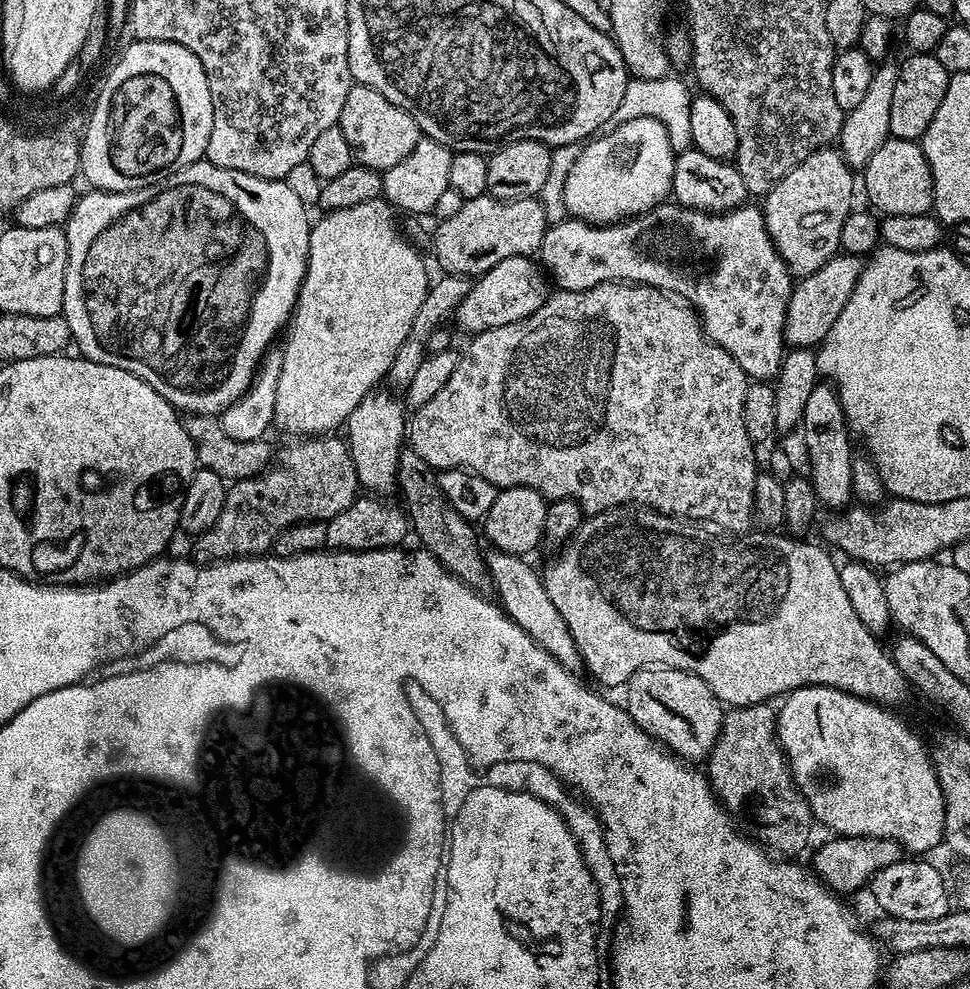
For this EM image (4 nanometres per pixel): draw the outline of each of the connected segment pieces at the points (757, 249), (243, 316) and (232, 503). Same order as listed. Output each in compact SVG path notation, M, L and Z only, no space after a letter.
M665 202L659 204L657 208L651 208L648 212L644 212L641 216L621 220L619 224L588 224L585 220L565 218L560 224L551 225L548 231L545 232L540 243L538 260L543 271L550 277L551 283L557 289L566 292L570 290L590 290L599 284L627 282L646 288L658 288L669 294L675 294L681 301L687 302L696 309L700 322L704 326L704 333L715 344L722 346L726 350L726 354L730 354L730 358L734 358L734 362L738 362L738 366L742 366L742 370L749 378L756 382L768 382L780 373L780 364L784 361L786 351L784 323L786 322L786 310L790 302L790 294L794 287L794 277L785 266L784 259L778 254L778 250L766 230L763 211L759 207L748 207L741 206L732 209L730 212L699 212L696 208L684 208L675 202Z
M207 162L192 164L188 168L176 172L173 176L168 176L165 180L159 180L157 184L151 184L139 190L130 190L129 192L102 192L99 190L88 190L88 193L81 195L77 199L76 204L72 208L72 214L66 221L66 231L68 233L68 265L66 266L66 282L64 283L64 311L62 315L66 318L66 322L70 326L70 334L72 335L72 344L77 348L79 355L85 360L93 360L99 364L106 366L118 366L118 370L126 370L130 374L134 374L138 378L142 378L142 382L146 382L150 386L154 386L154 390L158 390L158 394L162 394L162 398L166 398L166 402L170 402L172 407L181 414L191 414L194 416L216 416L224 412L238 398L242 398L255 380L257 371L264 359L273 347L272 339L279 332L285 331L286 325L291 321L292 313L296 310L296 299L300 293L300 287L304 281L306 274L306 266L308 265L308 247L310 246L310 219L308 220L309 209L302 202L302 198L298 198L298 194L294 194L294 190L290 190L287 180L263 180L257 176L250 174L242 174L238 170L226 170L219 168Z
M325 434L315 438L292 438L287 442L288 448L280 452L280 461L276 464L276 472L265 470L257 476L235 481L228 488L226 502L222 506L222 514L218 514L218 522L210 526L210 530L199 533L196 540L195 559L200 562L218 560L235 560L240 556L262 556L271 549L278 534L292 524L301 524L307 520L323 520L327 522L334 514L342 514L346 506L356 501L361 491L360 479L354 470L352 455L347 443L339 440L339 435Z

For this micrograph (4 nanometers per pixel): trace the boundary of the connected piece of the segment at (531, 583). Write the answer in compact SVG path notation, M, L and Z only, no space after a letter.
M492 550L487 553L488 578L491 587L493 589L496 587L496 592L500 595L498 597L500 606L515 624L522 626L522 630L526 630L526 634L530 634L530 638L541 644L564 669L573 674L583 673L584 659L570 634L570 628L563 621L562 614L558 614L554 602L550 602L541 573L535 572L524 560L527 559L515 552Z

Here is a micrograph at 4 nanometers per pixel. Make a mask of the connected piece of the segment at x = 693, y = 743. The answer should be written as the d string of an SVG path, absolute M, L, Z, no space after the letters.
M643 668L628 679L626 691L626 710L630 718L634 718L643 732L659 741L673 756L685 762L700 762L712 752L725 709L702 678L677 668Z

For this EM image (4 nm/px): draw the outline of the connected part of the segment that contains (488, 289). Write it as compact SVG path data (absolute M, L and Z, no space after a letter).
M526 256L502 258L498 266L485 272L473 283L472 289L457 305L454 320L457 320L468 334L485 332L534 314L534 310L538 310L538 306L542 306L542 302L547 300L549 295L549 281L535 259Z

